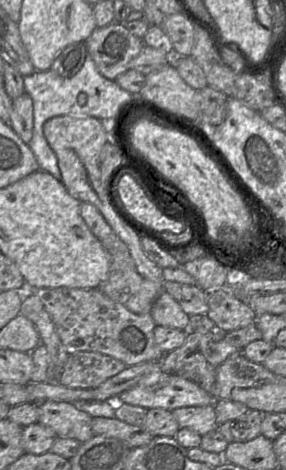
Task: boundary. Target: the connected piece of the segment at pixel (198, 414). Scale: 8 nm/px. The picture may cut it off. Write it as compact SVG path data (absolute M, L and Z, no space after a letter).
M214 404L177 408L172 413L180 428L188 428L200 436L218 428Z

